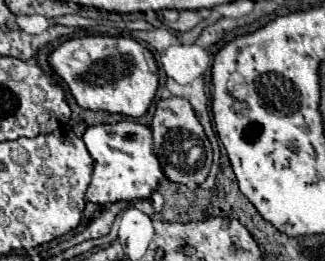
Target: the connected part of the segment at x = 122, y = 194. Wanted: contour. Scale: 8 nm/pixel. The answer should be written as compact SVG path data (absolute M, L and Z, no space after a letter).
M118 121L116 125L88 127L82 139L96 161L92 183L86 191L86 199L92 203L112 205L116 201L148 199L158 183L164 179L162 167L152 153L152 133L140 123Z

